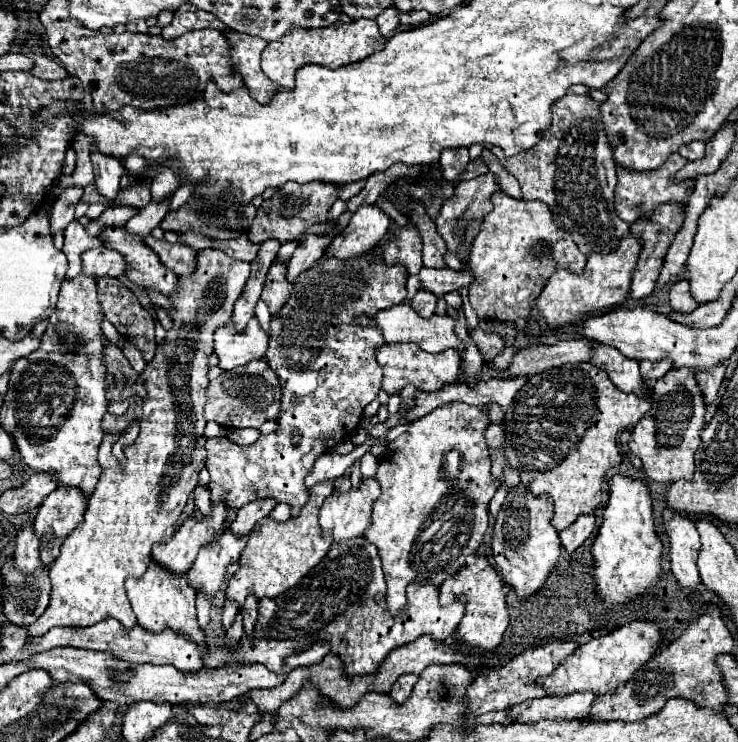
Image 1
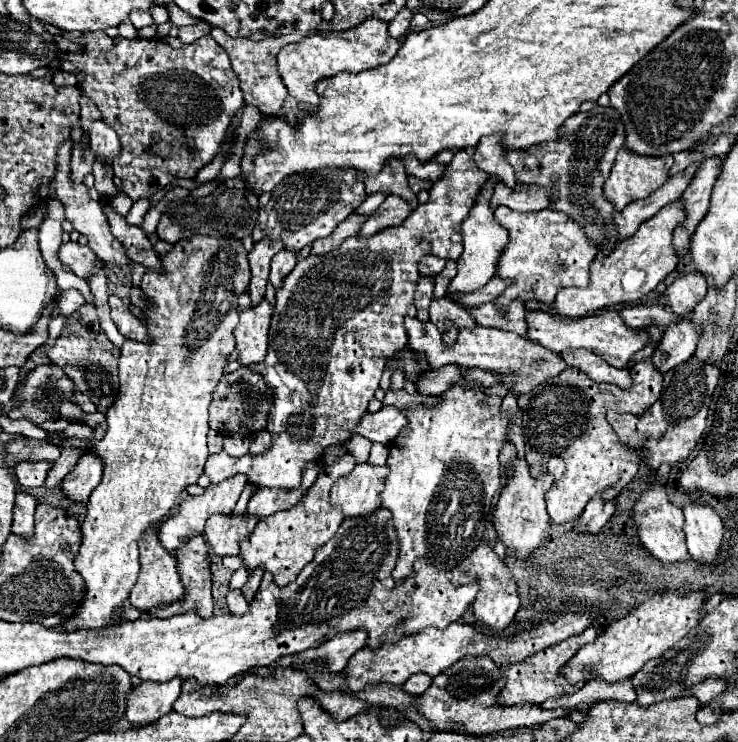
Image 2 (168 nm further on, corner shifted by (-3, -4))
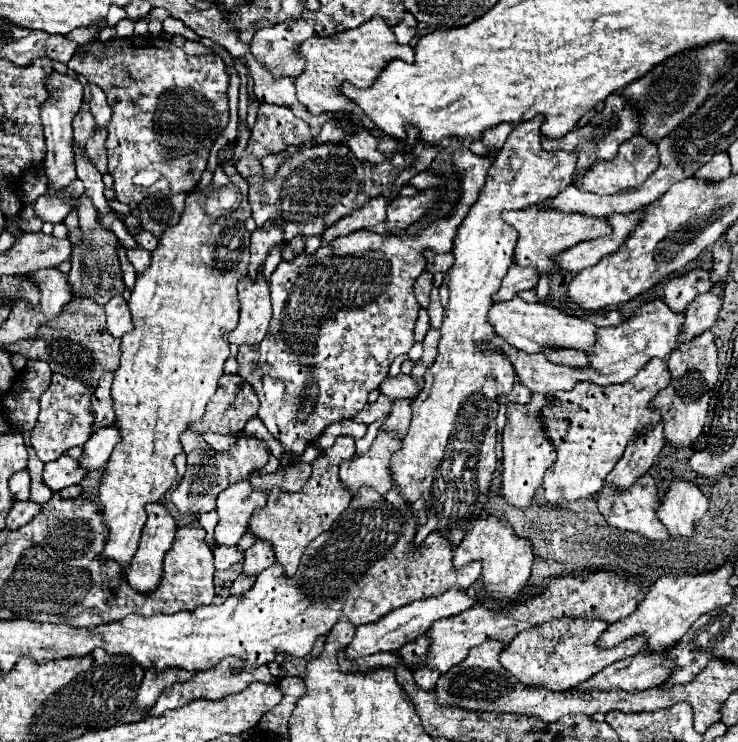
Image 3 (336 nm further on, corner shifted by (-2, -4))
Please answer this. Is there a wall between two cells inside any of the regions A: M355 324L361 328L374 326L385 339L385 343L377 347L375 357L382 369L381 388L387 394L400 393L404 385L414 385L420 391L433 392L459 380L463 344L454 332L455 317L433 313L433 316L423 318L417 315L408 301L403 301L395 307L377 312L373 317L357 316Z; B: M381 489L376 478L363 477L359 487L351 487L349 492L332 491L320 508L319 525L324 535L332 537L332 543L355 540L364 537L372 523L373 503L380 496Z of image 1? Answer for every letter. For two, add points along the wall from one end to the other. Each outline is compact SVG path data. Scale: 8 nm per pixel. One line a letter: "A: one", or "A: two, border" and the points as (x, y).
A: two, border (385, 343), (412, 342), (430, 352), (442, 351), (448, 347), (453, 347), (459, 351)
B: one

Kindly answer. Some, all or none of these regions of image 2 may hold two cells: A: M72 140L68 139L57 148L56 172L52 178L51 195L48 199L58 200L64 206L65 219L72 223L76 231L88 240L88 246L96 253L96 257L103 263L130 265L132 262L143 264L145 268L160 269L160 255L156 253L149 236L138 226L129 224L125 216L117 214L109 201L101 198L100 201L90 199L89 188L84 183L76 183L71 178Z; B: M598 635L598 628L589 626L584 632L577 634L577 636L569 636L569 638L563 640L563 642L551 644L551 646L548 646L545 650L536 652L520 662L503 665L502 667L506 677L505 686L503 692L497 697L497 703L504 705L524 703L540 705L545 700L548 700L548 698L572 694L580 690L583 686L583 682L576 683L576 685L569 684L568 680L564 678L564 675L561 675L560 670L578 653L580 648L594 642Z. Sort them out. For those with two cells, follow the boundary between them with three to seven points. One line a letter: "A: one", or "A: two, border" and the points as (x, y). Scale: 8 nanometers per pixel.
A: two, border (99, 201), (102, 213), (107, 219), (109, 231), (119, 241), (125, 254), (132, 261)
B: one

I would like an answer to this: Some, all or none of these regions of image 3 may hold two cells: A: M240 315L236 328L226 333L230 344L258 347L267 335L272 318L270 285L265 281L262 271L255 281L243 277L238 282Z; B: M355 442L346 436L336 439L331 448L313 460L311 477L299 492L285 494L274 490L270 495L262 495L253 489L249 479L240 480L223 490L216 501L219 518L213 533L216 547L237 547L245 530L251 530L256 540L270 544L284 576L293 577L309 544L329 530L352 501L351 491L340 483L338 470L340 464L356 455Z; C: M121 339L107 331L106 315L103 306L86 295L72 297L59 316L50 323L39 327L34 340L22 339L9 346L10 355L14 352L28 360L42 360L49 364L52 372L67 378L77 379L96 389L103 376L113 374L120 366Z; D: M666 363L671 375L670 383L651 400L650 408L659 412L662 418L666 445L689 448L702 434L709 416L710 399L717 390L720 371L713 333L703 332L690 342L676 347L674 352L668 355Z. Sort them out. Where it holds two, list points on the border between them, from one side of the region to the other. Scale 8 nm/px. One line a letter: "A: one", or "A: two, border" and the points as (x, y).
A: one
B: two, border (268, 495), (264, 507), (257, 510), (248, 519), (246, 523), (247, 529)
C: one
D: one

